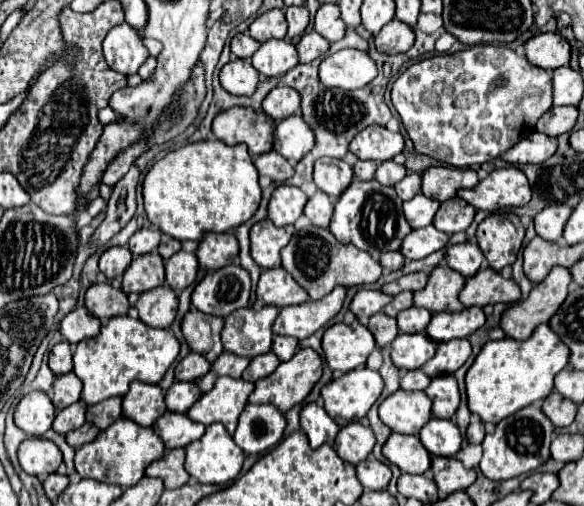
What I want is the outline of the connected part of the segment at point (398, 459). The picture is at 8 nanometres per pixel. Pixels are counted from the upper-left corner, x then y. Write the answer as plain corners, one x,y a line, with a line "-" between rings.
392,434
382,452
402,472
424,474
430,468
430,454
426,454
426,448
418,440
418,436

